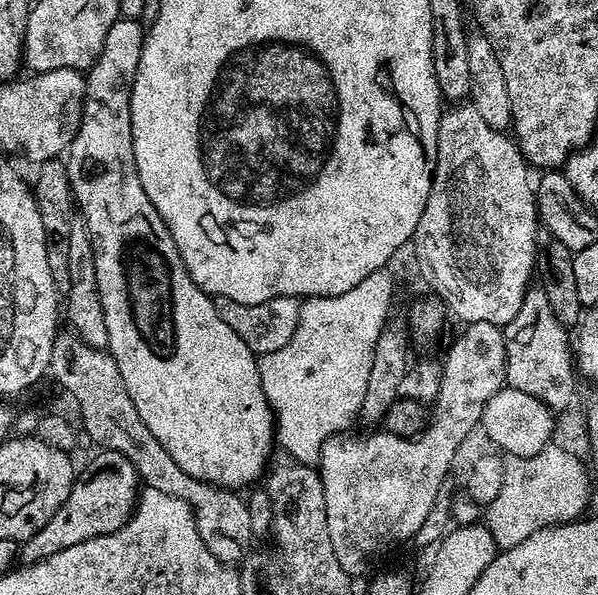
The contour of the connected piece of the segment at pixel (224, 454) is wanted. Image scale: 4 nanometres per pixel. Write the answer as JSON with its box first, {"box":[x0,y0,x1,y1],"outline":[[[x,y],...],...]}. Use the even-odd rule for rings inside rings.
{"box":[65,16,277,491],"outline":[[[122,16],[115,21],[113,28],[109,28],[109,36],[105,36],[105,44],[101,48],[97,60],[85,74],[87,84],[83,101],[83,119],[79,125],[77,136],[71,141],[70,147],[66,151],[65,169],[69,176],[69,184],[75,197],[78,213],[85,220],[87,231],[93,240],[93,260],[97,268],[97,292],[101,292],[101,308],[105,308],[105,324],[109,328],[106,349],[113,356],[113,360],[121,372],[121,380],[125,380],[125,392],[129,392],[129,400],[133,400],[133,408],[137,408],[137,416],[141,416],[141,420],[145,420],[145,428],[149,428],[149,432],[153,432],[153,436],[157,436],[161,448],[165,448],[165,452],[169,452],[169,456],[173,456],[173,461],[183,471],[189,472],[189,476],[214,486],[225,486],[229,490],[238,491],[239,486],[248,485],[247,487],[250,487],[255,484],[250,484],[250,482],[257,481],[259,477],[260,481],[268,469],[267,457],[271,454],[271,445],[274,447],[277,442],[275,411],[271,409],[269,400],[261,388],[257,355],[251,351],[249,344],[245,344],[245,341],[241,340],[236,332],[233,332],[232,328],[221,320],[220,316],[217,316],[214,297],[206,294],[201,288],[197,288],[197,284],[193,284],[193,276],[189,276],[189,272],[173,244],[173,236],[169,236],[169,228],[165,228],[165,220],[161,220],[157,208],[153,208],[149,196],[145,196],[145,188],[141,188],[141,176],[137,176],[137,164],[133,156],[131,93],[135,73],[141,64],[144,33],[145,26],[142,21]]]}

